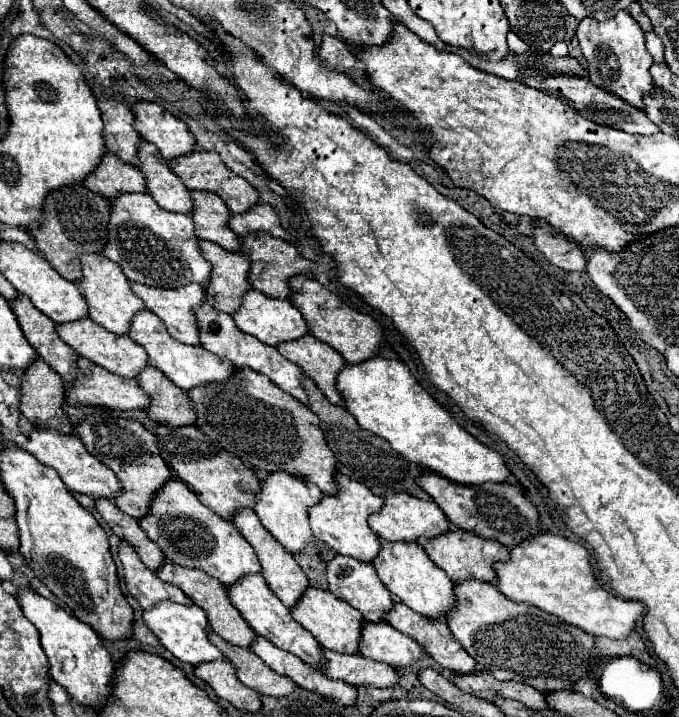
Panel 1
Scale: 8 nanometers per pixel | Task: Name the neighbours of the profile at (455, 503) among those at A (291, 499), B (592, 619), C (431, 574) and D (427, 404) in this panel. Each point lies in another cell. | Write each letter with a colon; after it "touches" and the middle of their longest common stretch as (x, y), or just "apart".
A: apart
B: touches (525, 538)
C: apart
D: touches (464, 484)

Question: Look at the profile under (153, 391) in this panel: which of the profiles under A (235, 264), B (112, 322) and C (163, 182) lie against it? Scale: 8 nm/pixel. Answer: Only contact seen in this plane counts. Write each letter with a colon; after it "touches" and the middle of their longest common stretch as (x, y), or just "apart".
A: apart
B: apart
C: apart

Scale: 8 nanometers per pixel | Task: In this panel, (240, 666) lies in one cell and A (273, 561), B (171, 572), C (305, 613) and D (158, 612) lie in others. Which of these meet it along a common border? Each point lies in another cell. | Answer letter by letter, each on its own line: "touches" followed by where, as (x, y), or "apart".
A: apart
B: touches (227, 640)
C: apart
D: touches (214, 644)

